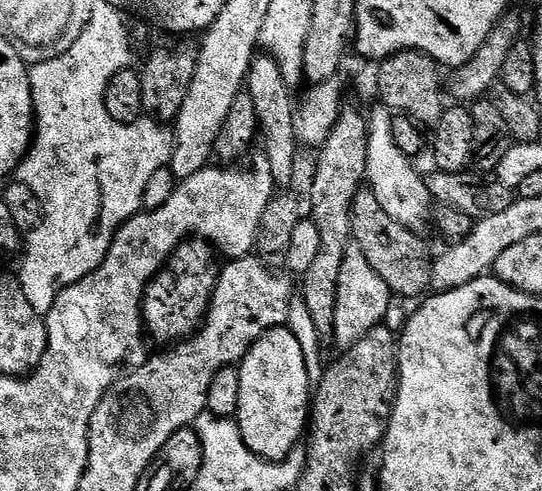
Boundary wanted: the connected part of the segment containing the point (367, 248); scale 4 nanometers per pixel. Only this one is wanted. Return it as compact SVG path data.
M360 189L351 210L351 233L353 243L360 247L369 265L391 287L396 296L419 295L431 286L433 254L423 244L422 234L410 231L405 225L393 221L389 213L381 209L375 195L369 189Z

